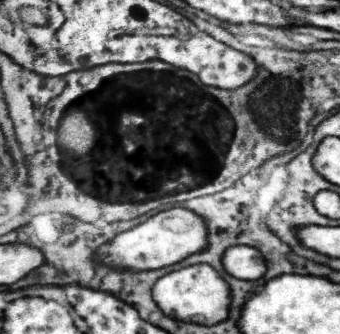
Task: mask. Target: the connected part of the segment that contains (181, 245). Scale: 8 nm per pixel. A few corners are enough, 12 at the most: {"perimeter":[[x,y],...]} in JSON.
{"perimeter":[[170,207],[96,257],[144,271],[208,249],[206,219]]}

